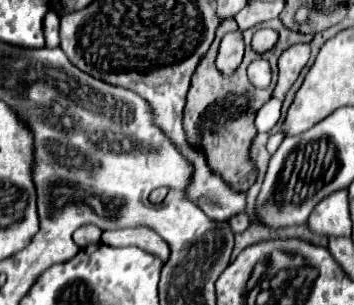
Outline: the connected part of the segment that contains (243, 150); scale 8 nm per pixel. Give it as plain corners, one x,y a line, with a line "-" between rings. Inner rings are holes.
278,18
276,20
268,20
268,22
262,22
258,24
256,28
248,28
244,30
244,40
246,40
246,56
244,56
244,90
240,90
240,66
238,70
232,74
232,76
222,76
222,72
216,68
216,55
218,54
220,40
226,32
236,32
238,30
238,24
234,20
224,20
218,30
216,30
216,36
214,36
214,42
212,46
208,48
208,52
202,56
202,60
198,62
196,66
196,72
192,74
192,84
190,84
190,90
188,90
188,98
186,98
186,106
184,106
184,116
182,116
182,124
184,124
184,134
186,134
186,140
188,144
194,148
194,150
200,150
204,152
206,160
208,160
208,166
214,174
218,174
232,190
236,192
246,192
248,186
254,182
254,170
248,162
248,152
250,152
250,146
252,146
252,140
256,136
256,128
254,128
254,116
256,116
256,110
260,110
260,106
272,96
272,90
274,90
274,82
276,82
276,60
278,60
278,48
280,52
284,52
288,46
292,44
298,44
298,42
310,42
312,36
304,36
304,34
298,34
298,32
292,32
288,30
-
258,28
272,28
278,32
278,42
274,48
270,48
268,52
264,54
258,54
252,50
250,46
250,38
252,34
258,30
-
256,58
266,58
272,66
272,84
268,88
254,88
248,78
246,78
246,68
252,60

